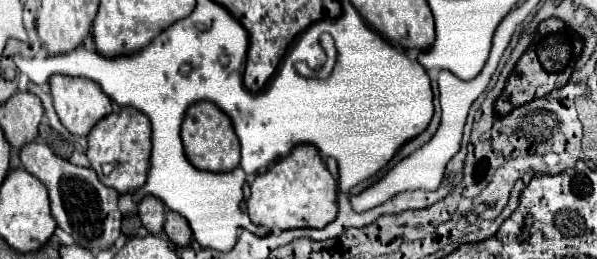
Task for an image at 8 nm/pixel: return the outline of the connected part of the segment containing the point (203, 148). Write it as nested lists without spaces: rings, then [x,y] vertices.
[[[197,102],[187,110],[181,126],[181,140],[185,146],[185,156],[199,170],[229,172],[239,166],[239,140],[233,132],[233,124],[229,116],[211,102]]]

